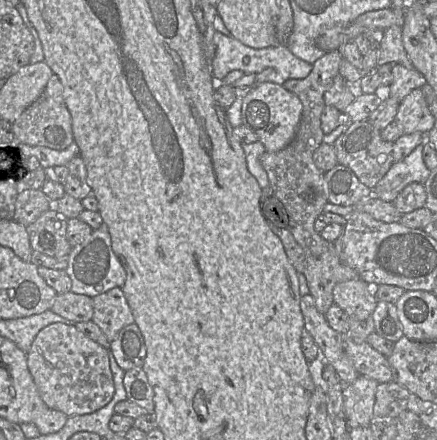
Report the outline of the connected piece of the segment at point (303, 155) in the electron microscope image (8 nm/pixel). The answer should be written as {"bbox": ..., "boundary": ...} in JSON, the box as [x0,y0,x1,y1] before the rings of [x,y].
{"bbox":[260,51,360,315],"boundary":[[[339,51],[326,52],[314,64],[304,79],[286,80],[283,86],[297,95],[302,103],[302,115],[293,141],[278,152],[265,152],[260,162],[267,172],[273,195],[285,206],[289,214],[289,230],[305,253],[305,275],[310,294],[315,299],[318,311],[325,315],[334,304],[333,289],[340,283],[360,279],[358,273],[339,258],[334,243],[323,239],[314,228],[317,217],[328,203],[325,173],[314,163],[313,155],[323,143],[321,115],[326,106],[324,94],[339,74],[343,57]]]}

